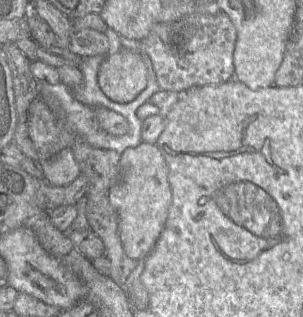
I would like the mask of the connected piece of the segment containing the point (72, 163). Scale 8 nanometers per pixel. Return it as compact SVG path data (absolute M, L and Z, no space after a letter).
M71 148L63 149L55 157L42 162L41 165L43 179L54 186L66 187L81 174Z

